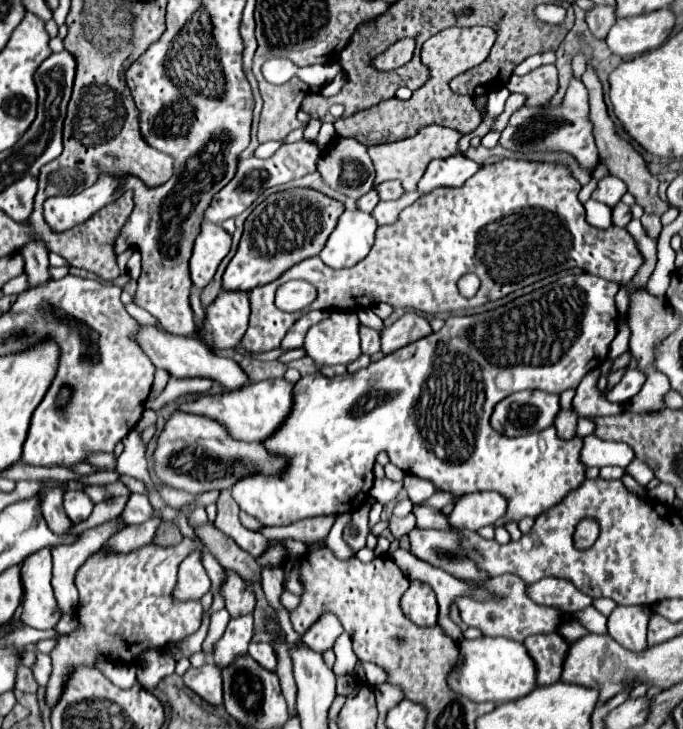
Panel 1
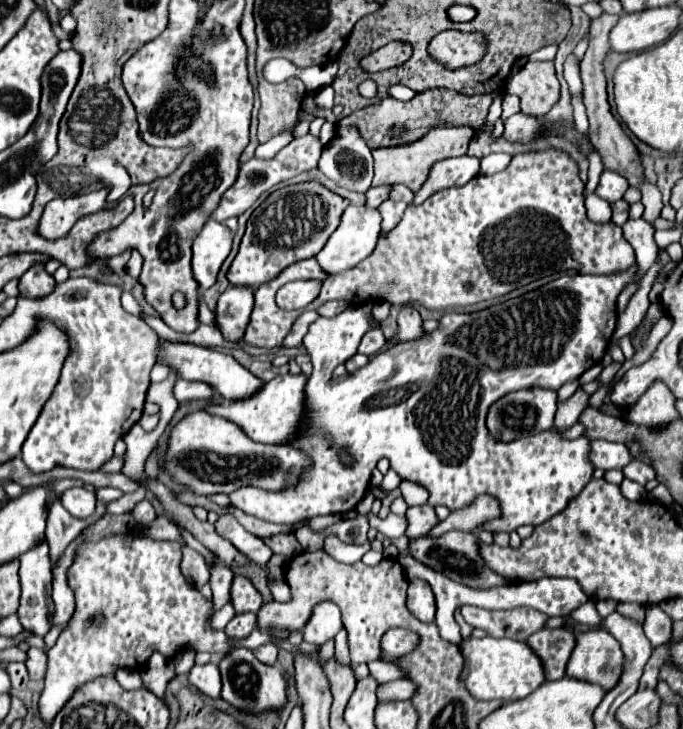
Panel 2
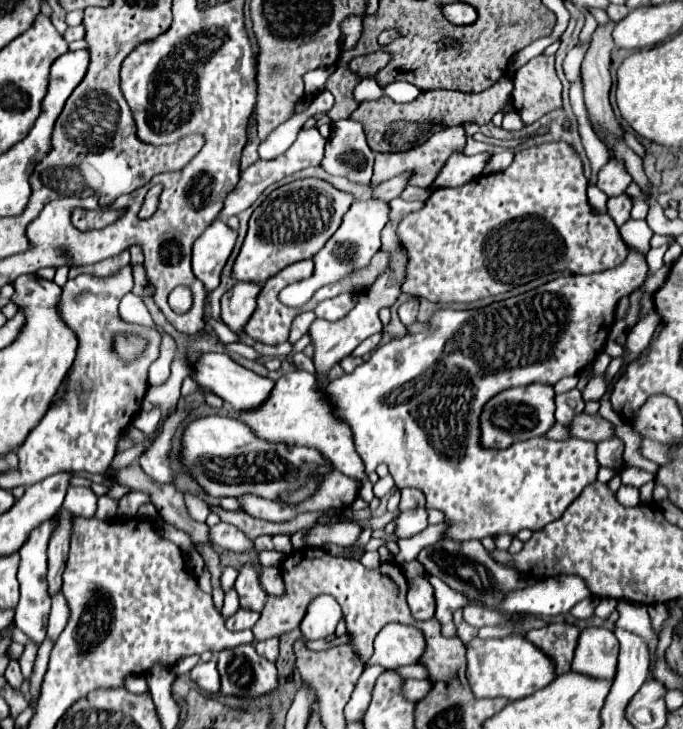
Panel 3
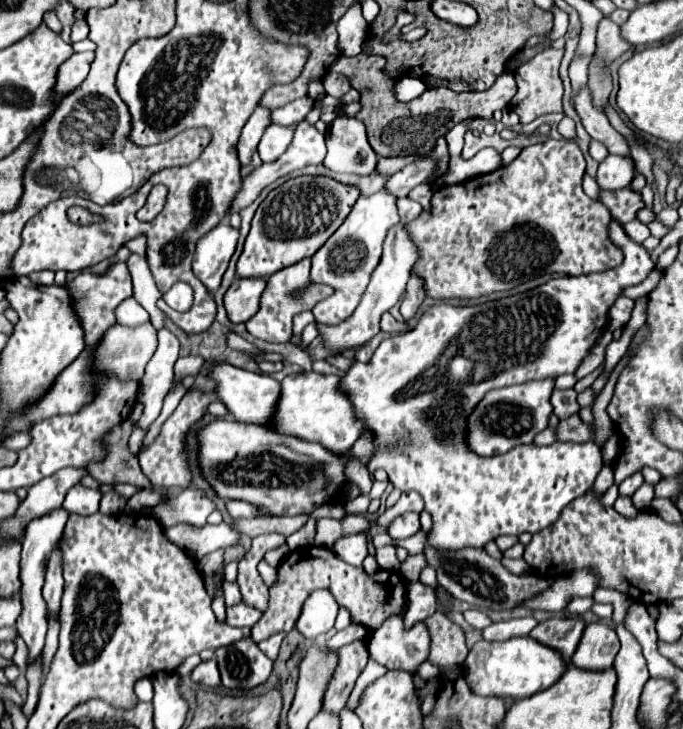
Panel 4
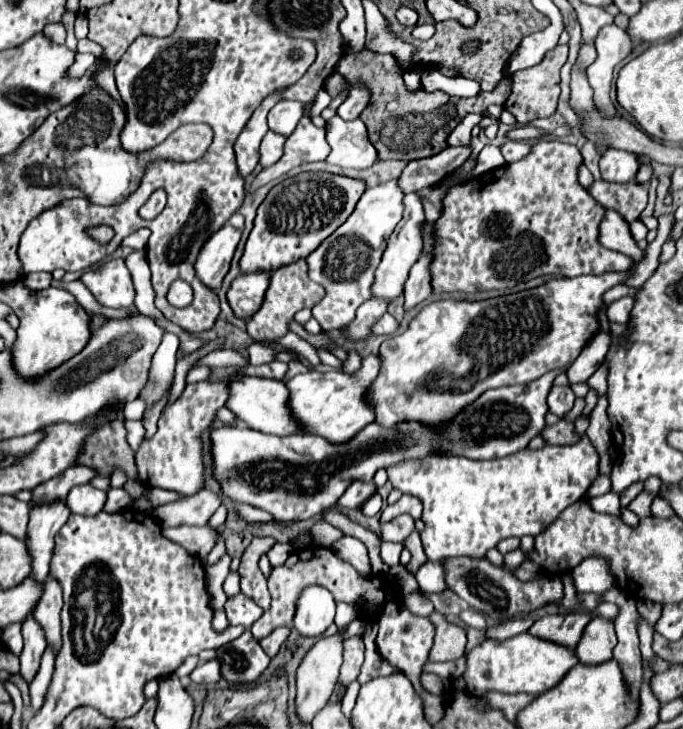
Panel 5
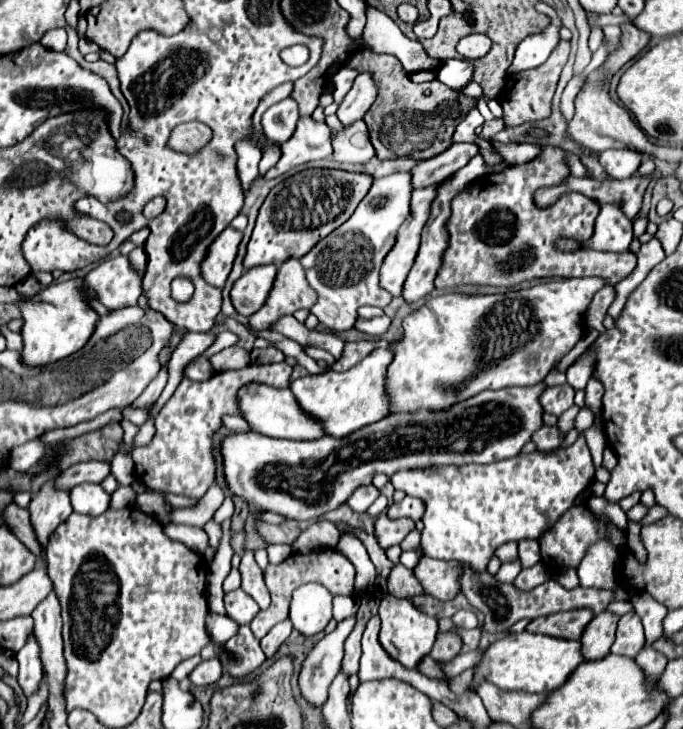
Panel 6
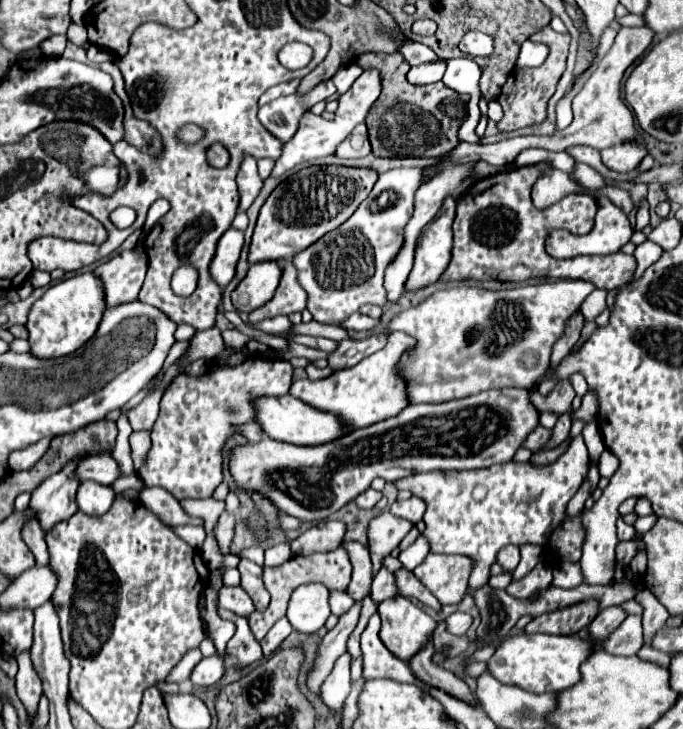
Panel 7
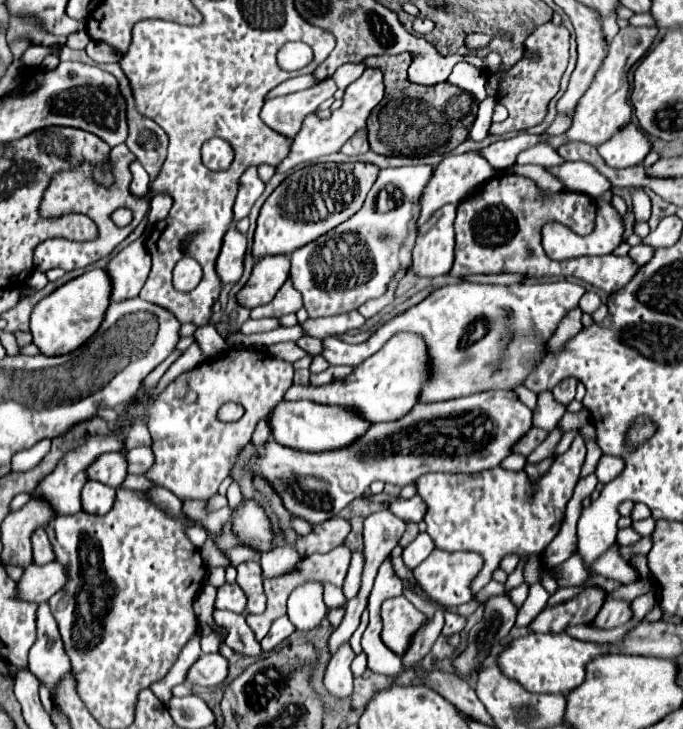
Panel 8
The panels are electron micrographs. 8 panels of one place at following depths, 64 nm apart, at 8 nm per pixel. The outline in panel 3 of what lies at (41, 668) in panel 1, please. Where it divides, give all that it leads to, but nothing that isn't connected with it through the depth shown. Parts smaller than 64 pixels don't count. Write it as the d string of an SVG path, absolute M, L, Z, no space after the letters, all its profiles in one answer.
M28 644L28 646L26 646L26 650L22 652L22 656L18 658L18 662L20 662L20 666L22 666L22 674L24 674L24 678L26 678L26 680L30 680L30 676L32 676L32 672L34 672L36 652L38 652L38 646Z

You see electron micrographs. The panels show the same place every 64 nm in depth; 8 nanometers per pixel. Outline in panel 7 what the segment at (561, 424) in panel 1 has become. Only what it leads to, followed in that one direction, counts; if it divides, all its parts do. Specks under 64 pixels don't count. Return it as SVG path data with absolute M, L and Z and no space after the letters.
M560 380L554 390L546 396L542 396L538 390L532 394L532 404L536 404L536 408L540 412L554 412L554 414L564 414L572 408L572 400L574 400L576 392L570 386L568 380Z

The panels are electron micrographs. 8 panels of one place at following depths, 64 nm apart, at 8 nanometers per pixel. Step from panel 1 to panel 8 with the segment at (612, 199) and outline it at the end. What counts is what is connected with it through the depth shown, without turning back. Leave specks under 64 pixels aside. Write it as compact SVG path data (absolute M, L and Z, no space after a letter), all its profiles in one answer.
M628 124L628 128L616 132L616 136L608 140L608 144L602 144L598 152L608 166L630 168L646 158L646 154L650 152L650 142L634 124Z

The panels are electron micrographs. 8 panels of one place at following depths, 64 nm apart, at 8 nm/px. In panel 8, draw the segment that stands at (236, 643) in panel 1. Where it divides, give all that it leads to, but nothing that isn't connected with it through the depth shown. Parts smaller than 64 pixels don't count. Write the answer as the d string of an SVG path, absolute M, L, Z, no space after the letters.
M226 582L218 588L218 596L216 596L216 608L218 610L230 610L230 612L246 614L246 602L248 602L248 598L244 596L244 592L238 584Z

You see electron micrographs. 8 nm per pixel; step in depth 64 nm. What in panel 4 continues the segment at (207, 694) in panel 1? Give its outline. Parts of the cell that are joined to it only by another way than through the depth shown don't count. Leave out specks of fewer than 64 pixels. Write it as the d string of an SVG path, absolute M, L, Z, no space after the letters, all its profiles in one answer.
M216 660L200 662L200 664L192 670L192 682L202 684L202 686L208 686L208 688L218 688L218 686L220 686L220 674L218 674Z

